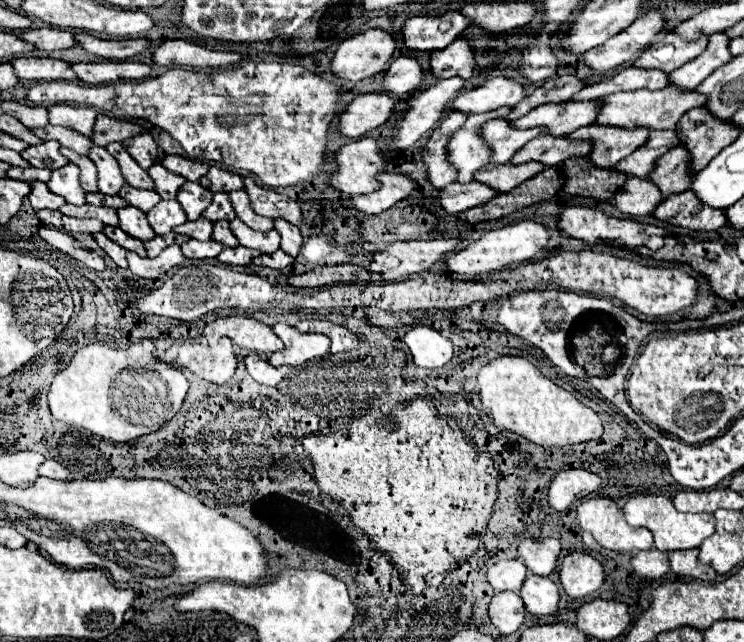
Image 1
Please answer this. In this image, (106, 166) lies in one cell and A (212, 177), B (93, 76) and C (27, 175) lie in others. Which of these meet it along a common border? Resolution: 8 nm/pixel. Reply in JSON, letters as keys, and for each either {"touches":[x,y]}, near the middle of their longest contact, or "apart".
{"A":"apart","B":"apart","C":"apart"}

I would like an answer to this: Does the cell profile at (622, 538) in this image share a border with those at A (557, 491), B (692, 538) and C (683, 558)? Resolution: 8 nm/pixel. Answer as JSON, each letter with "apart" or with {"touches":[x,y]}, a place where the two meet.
{"A":{"touches":[587,497]},"B":{"touches":[625,518]},"C":"apart"}

